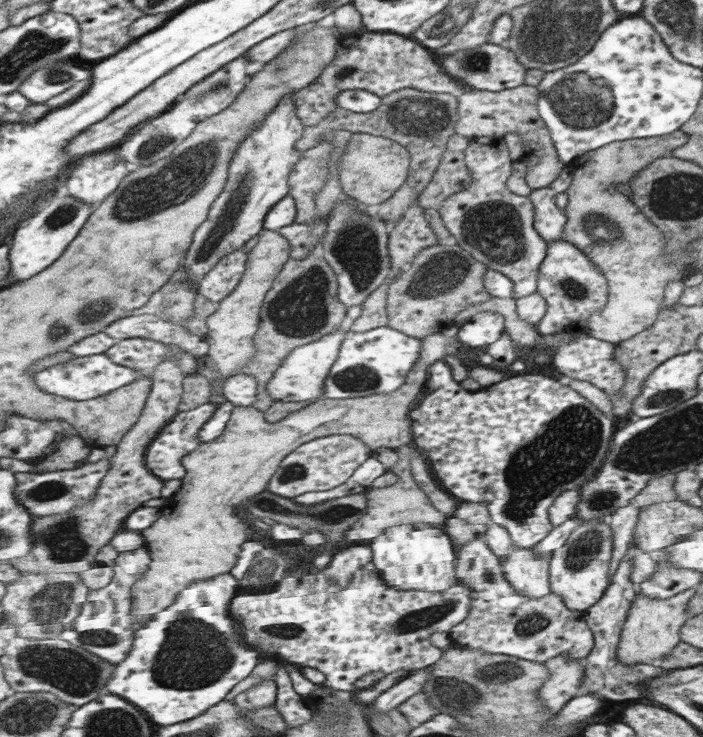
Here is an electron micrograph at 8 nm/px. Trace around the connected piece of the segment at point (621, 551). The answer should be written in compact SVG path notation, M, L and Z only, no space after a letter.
M631 500L627 506L617 508L611 516L611 530L613 530L613 560L611 560L611 568L615 570L621 562L621 558L625 556L629 542L633 540L633 532L635 532L635 524L639 520L639 508L635 506L635 502Z

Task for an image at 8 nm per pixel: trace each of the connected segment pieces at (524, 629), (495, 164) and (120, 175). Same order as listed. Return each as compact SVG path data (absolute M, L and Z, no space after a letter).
M471 540L461 550L455 550L457 584L469 590L469 614L463 622L449 630L449 648L477 650L483 654L501 654L529 662L549 662L557 656L585 660L593 652L595 640L587 624L587 612L571 610L559 594L531 598L519 594L507 580L499 556L495 556L483 540Z
M475 138L465 150L465 168L471 176L471 186L449 196L439 208L441 222L453 244L467 250L485 262L495 272L505 274L515 284L515 298L537 292L539 264L543 262L549 244L537 236L535 208L529 198L509 192L509 178L513 176L515 162L509 160L509 148L503 138Z
M103 150L83 160L65 182L69 186L69 194L87 204L101 206L105 200L119 190L121 182L129 176L129 164L119 158L119 150Z

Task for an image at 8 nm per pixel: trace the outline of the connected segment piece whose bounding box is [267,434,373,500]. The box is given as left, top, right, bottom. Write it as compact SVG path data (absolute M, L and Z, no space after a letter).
M327 436L327 438L317 438L307 444L301 444L297 450L285 456L285 460L279 464L277 474L269 480L267 492L273 496L281 496L285 500L293 500L295 496L303 492L317 492L317 490L331 490L339 484L343 484L353 470L363 464L371 454L369 448L365 448L357 438L351 436Z

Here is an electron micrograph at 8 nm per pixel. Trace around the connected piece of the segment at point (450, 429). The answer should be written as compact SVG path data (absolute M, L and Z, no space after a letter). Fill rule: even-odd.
M441 360L429 366L427 380L431 392L427 392L417 410L411 412L411 430L413 446L429 458L431 474L439 488L467 504L485 504L491 522L503 526L515 546L537 546L553 530L549 520L549 508L553 502L565 492L579 492L579 488L591 482L601 470L615 426L601 410L597 410L597 406L573 388L561 386L553 376L513 376L489 388L467 392L453 382L449 366ZM515 538L531 538L531 542L515 542Z

